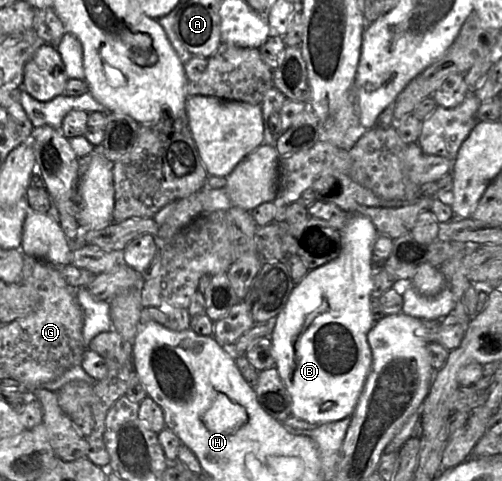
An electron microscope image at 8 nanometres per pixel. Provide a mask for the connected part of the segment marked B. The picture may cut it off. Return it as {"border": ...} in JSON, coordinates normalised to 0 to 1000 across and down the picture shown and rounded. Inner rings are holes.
{"border":[[[719,445],[697,447],[685,476],[679,480],[681,520],[675,532],[637,555],[616,561],[610,574],[586,595],[566,640],[550,657],[550,672],[538,696],[548,763],[552,765],[558,786],[578,821],[582,863],[616,879],[641,884],[699,867],[737,773],[743,744],[731,696],[747,674],[739,651],[739,609],[745,599],[745,570],[749,563],[741,547],[741,520],[753,486],[761,484],[753,482],[737,453]]]}

